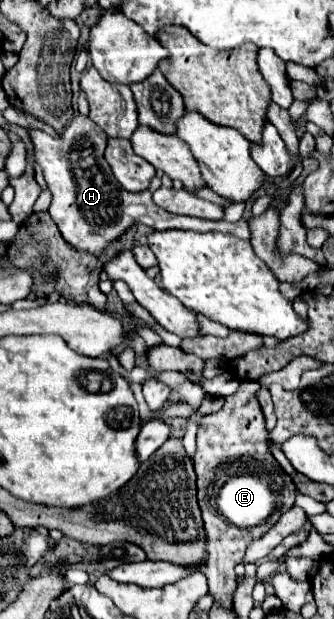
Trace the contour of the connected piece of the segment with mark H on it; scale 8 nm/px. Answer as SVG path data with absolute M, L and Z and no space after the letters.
M76 115L72 123L54 135L46 135L42 131L30 131L34 143L34 159L44 171L44 179L48 189L52 191L50 215L58 225L62 237L76 249L100 257L102 251L120 239L134 223L142 223L156 231L166 229L188 229L188 231L224 231L236 235L240 239L250 239L248 223L244 219L236 223L228 221L200 221L196 217L176 217L156 207L152 201L152 193L132 193L120 187L120 183L112 177L110 165L104 159L106 139L108 135L84 115Z

